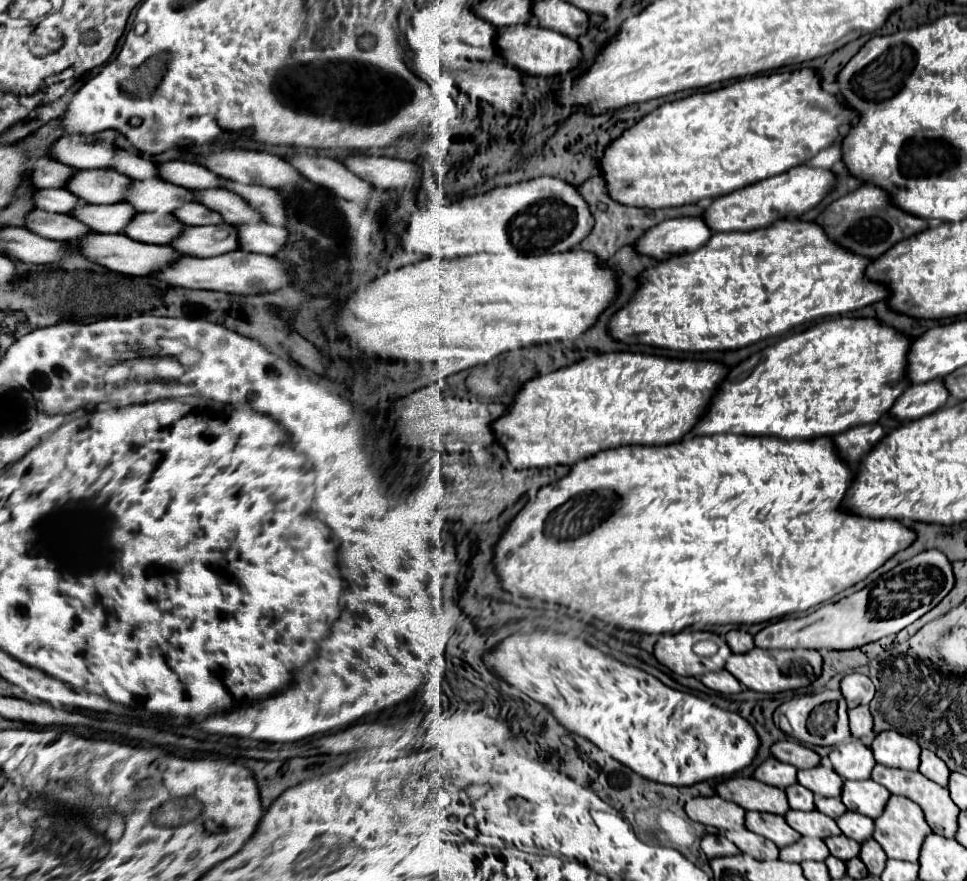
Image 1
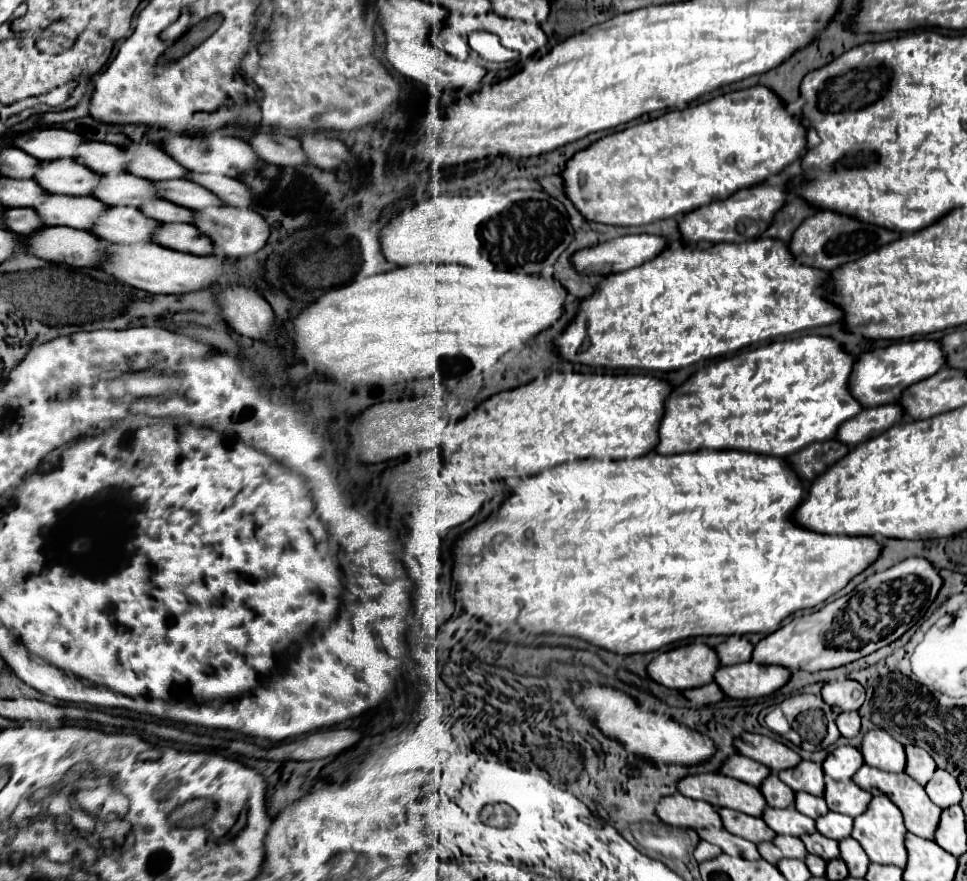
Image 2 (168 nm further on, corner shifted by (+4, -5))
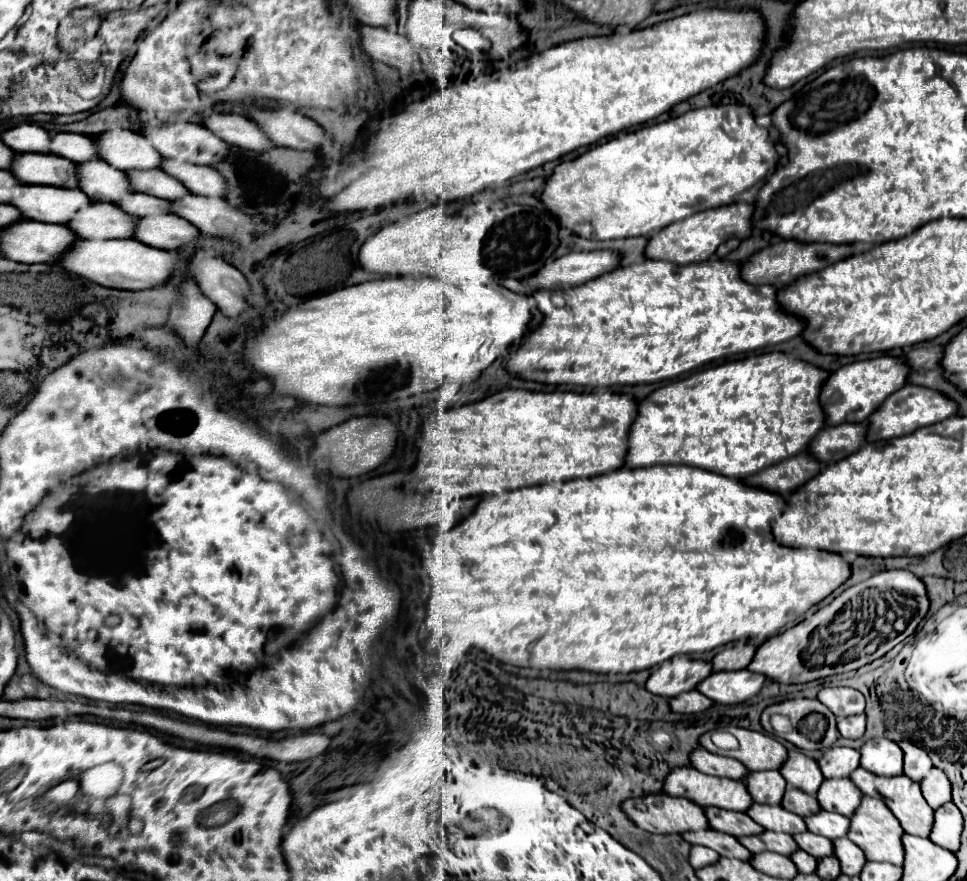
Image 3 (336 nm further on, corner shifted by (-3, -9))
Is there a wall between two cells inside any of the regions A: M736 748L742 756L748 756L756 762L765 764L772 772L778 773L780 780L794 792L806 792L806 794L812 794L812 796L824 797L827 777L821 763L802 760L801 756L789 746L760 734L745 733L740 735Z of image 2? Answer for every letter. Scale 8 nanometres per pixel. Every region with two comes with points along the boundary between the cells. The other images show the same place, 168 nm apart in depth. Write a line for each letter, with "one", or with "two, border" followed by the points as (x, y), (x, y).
A: two, border (802, 760), (794, 767), (781, 770), (778, 773)

